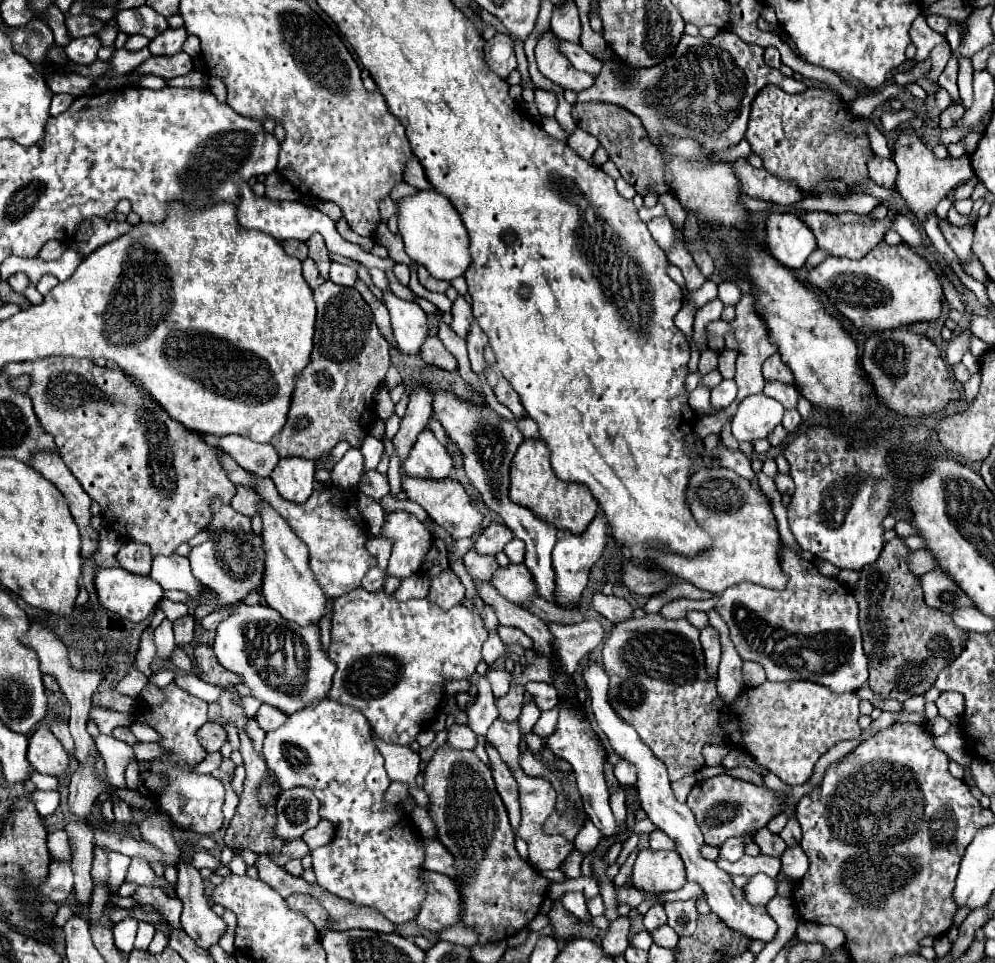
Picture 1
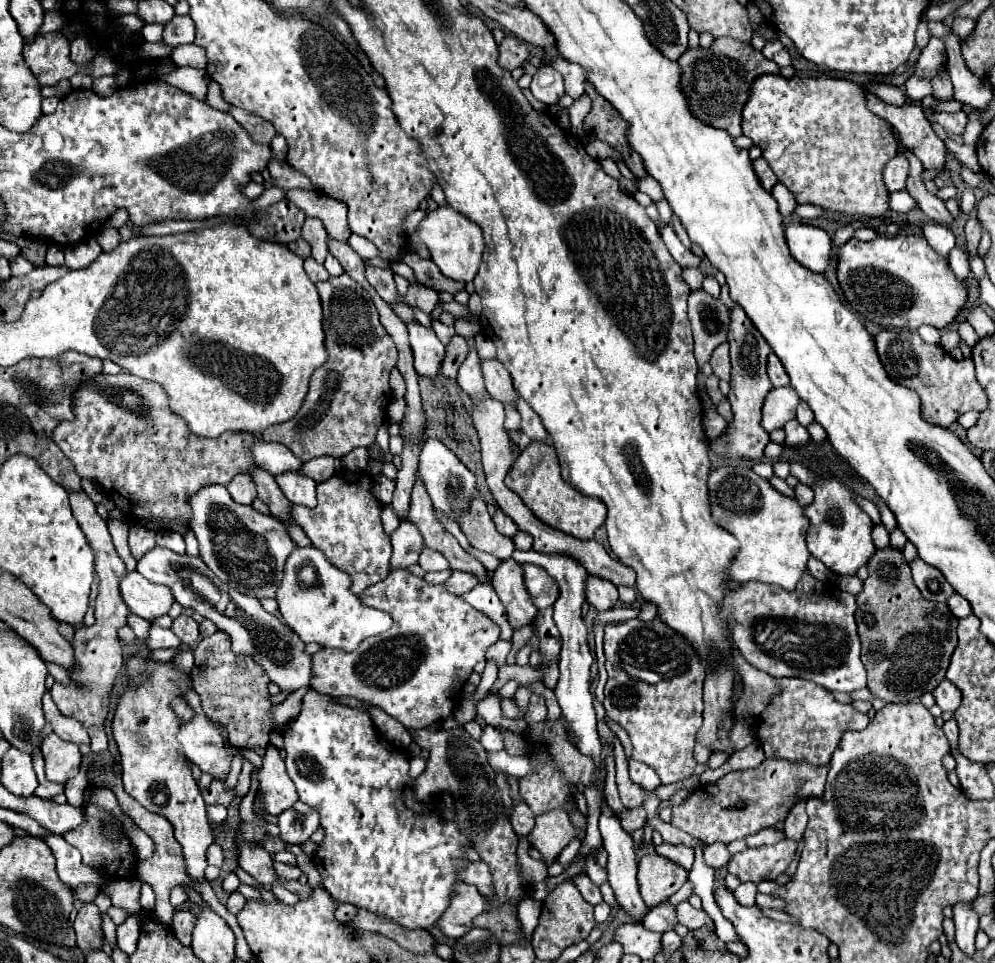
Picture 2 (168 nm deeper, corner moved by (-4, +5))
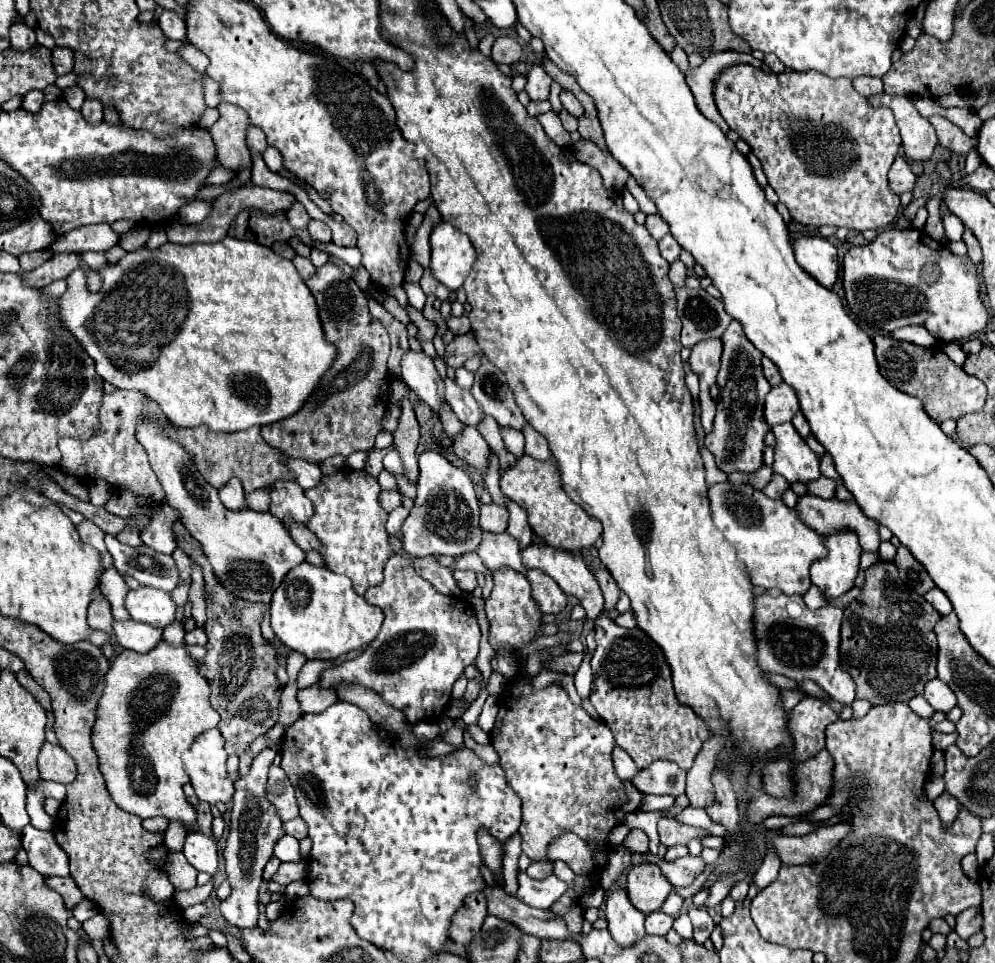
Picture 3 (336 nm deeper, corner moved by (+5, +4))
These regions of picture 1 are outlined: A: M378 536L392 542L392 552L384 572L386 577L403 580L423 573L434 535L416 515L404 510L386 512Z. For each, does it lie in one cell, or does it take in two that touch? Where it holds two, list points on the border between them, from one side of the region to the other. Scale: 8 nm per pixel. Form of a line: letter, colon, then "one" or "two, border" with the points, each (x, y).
A: one

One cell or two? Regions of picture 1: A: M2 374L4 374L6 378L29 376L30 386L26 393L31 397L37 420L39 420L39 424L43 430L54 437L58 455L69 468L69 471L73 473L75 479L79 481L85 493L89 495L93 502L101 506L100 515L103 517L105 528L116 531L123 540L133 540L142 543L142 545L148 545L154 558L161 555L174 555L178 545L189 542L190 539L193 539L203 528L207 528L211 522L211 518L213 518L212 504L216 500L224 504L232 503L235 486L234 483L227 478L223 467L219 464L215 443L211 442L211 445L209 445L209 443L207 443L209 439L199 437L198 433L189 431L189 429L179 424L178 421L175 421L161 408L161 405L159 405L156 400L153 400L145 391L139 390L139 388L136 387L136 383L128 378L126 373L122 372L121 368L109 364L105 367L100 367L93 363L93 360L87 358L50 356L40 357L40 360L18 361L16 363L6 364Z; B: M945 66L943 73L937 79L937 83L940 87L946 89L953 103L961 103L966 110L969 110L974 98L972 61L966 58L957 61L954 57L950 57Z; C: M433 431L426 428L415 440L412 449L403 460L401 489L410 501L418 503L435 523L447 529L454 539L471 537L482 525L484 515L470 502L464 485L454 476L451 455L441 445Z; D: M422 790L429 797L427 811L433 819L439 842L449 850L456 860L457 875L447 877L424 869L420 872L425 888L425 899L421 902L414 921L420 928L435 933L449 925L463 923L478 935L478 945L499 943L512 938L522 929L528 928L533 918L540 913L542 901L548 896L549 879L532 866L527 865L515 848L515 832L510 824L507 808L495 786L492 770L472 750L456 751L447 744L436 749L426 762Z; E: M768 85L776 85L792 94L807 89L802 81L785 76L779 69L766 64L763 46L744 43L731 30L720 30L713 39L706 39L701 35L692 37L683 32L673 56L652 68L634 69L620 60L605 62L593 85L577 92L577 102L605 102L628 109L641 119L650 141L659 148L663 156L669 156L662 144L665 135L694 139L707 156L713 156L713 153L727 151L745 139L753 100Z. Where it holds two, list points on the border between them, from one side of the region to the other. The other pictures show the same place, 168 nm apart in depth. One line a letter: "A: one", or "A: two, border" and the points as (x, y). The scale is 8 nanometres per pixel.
A: one
B: two, border (958, 61), (956, 82), (961, 102)
C: two, border (403, 473), (430, 479), (454, 477)
D: two, border (452, 878), (459, 893), (460, 921)
E: one

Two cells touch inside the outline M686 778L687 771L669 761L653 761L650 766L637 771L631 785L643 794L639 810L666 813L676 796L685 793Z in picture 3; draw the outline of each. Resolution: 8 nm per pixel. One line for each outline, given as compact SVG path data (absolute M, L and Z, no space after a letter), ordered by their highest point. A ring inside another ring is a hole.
M653 761L650 766L637 771L631 779L642 794L672 795L676 798L685 793L687 771L674 762Z
M643 794L639 810L643 812L651 811L662 811L667 812L667 810L674 804L675 797L672 795L653 795L653 794Z

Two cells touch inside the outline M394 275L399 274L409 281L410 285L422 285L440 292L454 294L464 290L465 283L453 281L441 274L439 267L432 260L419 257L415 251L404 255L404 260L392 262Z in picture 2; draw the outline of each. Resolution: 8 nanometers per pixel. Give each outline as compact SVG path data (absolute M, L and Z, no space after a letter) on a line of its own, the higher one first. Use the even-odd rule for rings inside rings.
M415 251L404 255L404 260L402 261L411 267L420 285L433 288L438 293L447 292L448 294L455 295L456 292L460 292L465 288L464 282L457 282L446 278L446 276L441 274L439 267L432 260L424 260Z
M403 261L398 262L392 262L391 267L392 272L394 272L394 275L399 274L403 276L403 278L407 279L409 281L410 285L418 285L417 277L415 276L415 273L413 273L413 270L409 265L403 263Z

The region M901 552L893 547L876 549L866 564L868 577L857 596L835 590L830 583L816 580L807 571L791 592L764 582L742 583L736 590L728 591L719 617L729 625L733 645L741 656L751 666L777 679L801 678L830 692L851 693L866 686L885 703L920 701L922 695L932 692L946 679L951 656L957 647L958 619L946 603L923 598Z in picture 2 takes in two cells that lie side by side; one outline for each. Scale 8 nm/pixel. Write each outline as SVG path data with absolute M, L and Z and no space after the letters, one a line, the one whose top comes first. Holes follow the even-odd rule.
M893 547L876 549L866 564L868 577L864 581L863 590L856 596L855 620L861 641L860 660L867 672L866 687L885 703L920 701L922 695L935 690L946 679L949 662L958 641L958 619L946 603L923 598L912 579L909 563L901 552Z
M809 571L795 590L789 592L781 586L764 582L742 583L736 590L728 591L720 608L719 617L726 620L732 632L734 647L741 656L759 670L775 676L809 680L830 692L851 693L867 685L867 672L860 660L861 641L855 620L856 596L835 590L830 583L823 583Z

